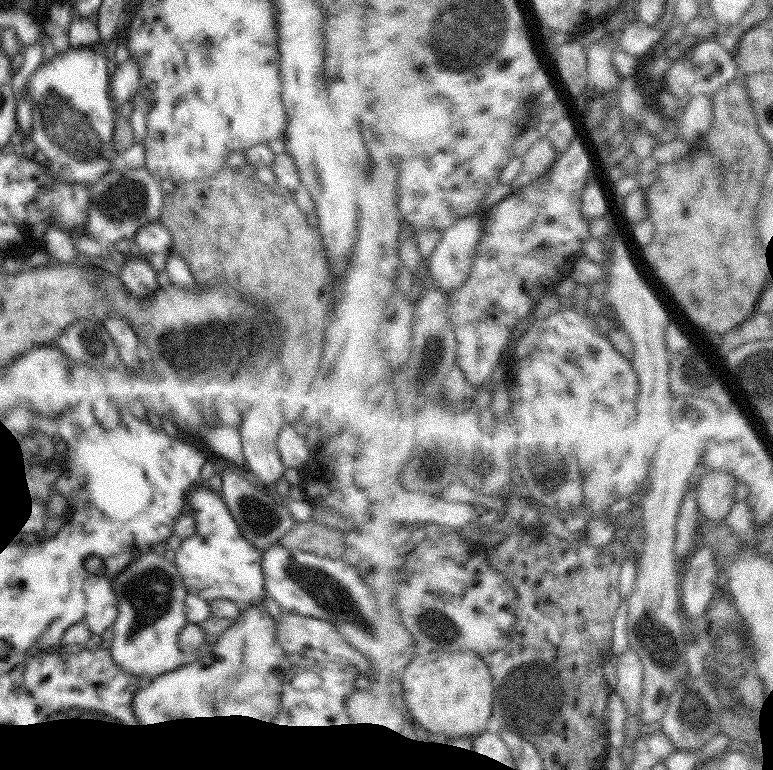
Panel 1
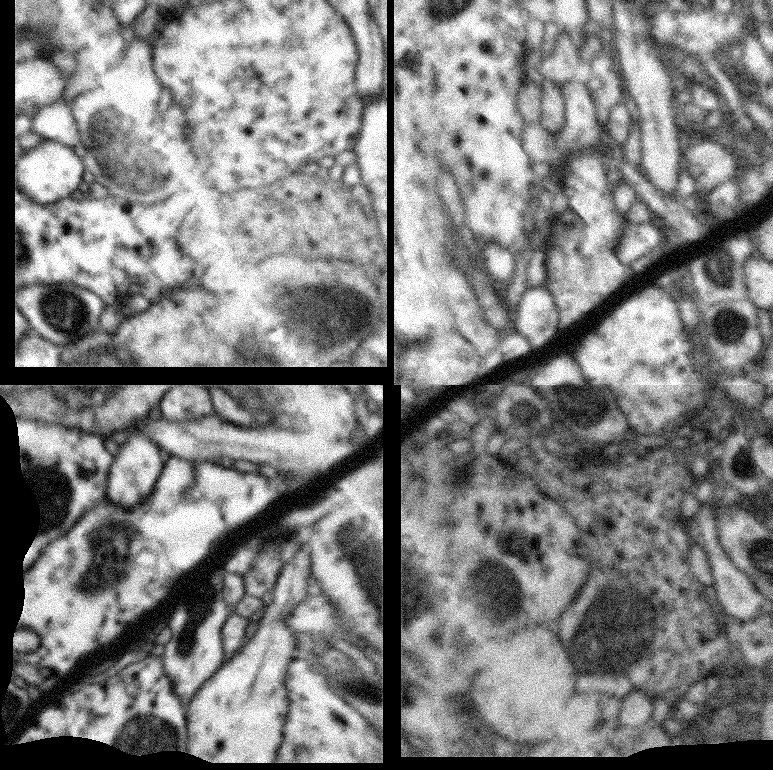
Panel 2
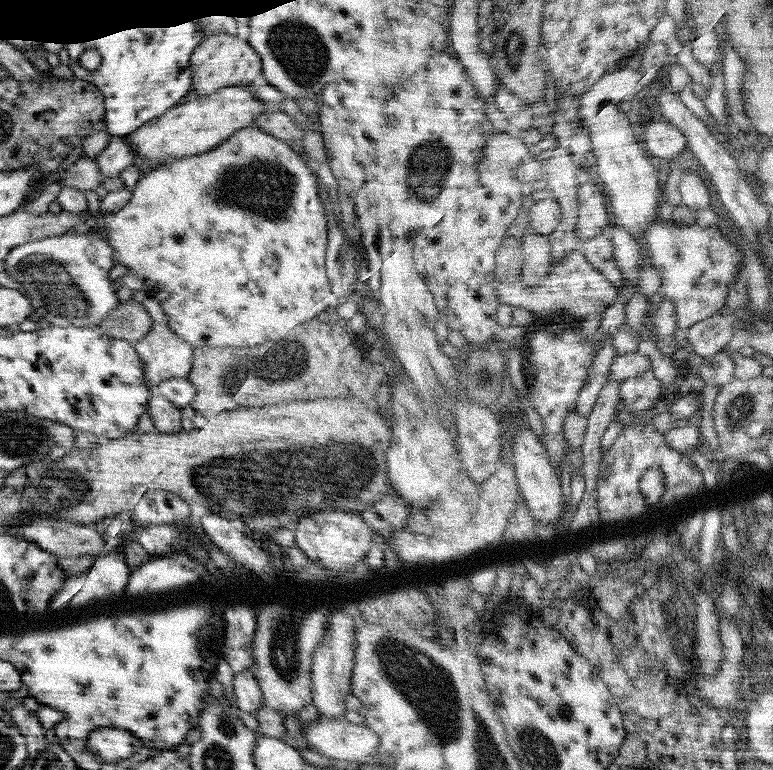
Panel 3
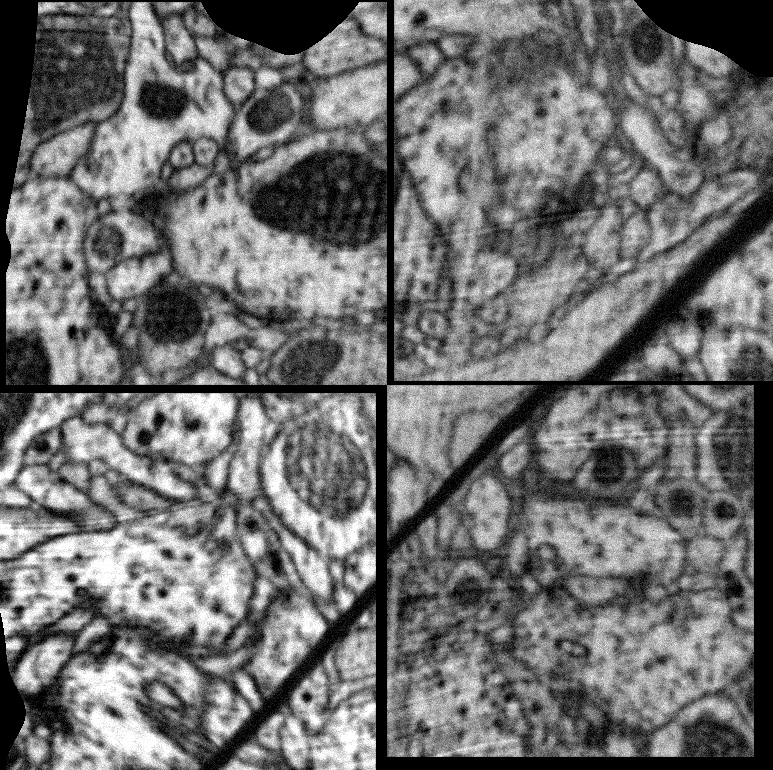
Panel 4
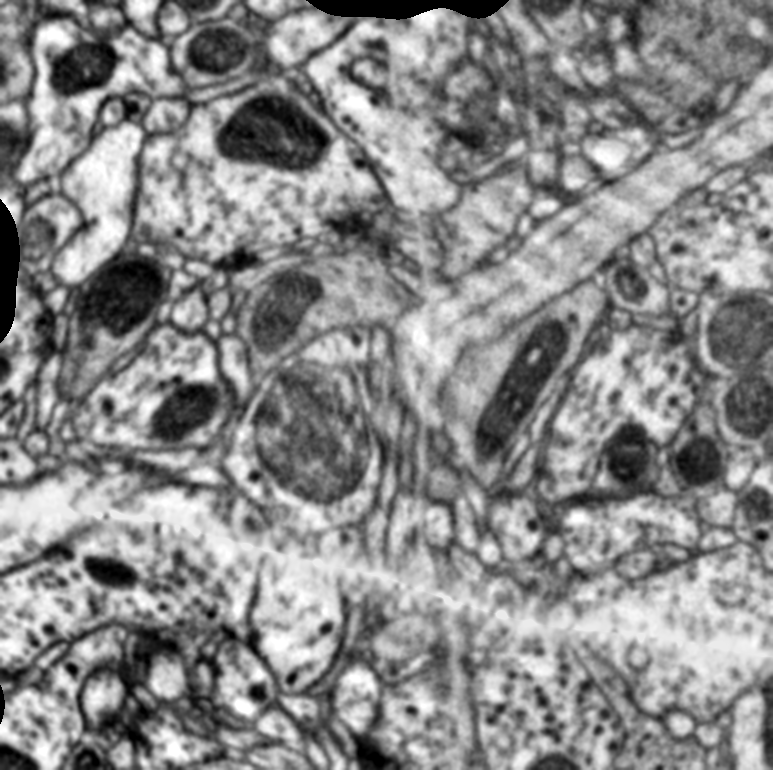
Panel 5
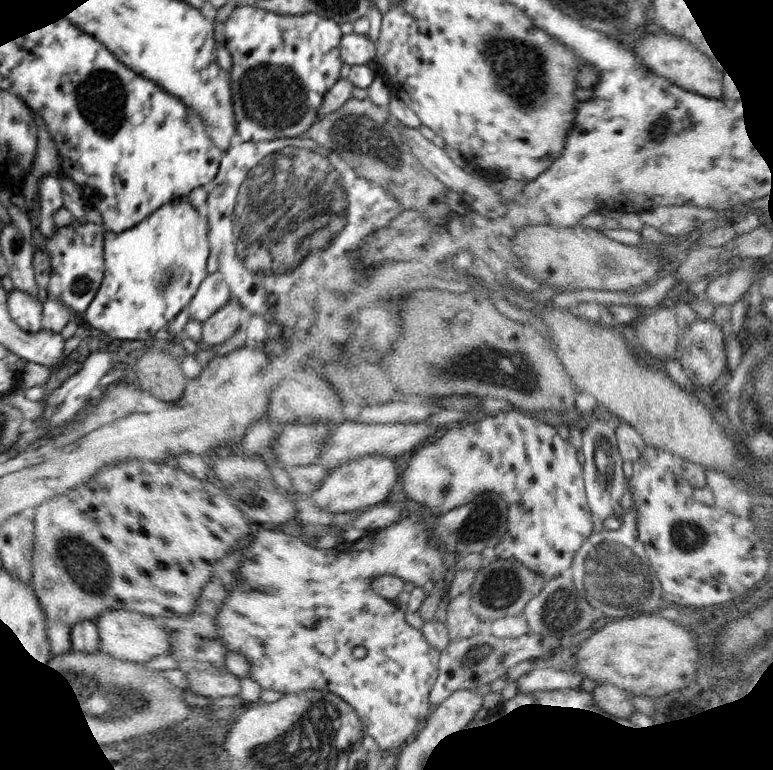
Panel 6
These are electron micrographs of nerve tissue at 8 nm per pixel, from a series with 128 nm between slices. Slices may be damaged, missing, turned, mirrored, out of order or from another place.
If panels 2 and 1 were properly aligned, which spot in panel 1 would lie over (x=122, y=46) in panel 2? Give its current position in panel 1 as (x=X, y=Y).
(x=97, y=22)

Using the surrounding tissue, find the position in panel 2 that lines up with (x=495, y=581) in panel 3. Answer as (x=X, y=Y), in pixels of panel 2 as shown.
(x=475, y=441)

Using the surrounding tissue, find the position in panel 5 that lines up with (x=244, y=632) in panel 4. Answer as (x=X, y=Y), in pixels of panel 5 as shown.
(x=255, y=602)

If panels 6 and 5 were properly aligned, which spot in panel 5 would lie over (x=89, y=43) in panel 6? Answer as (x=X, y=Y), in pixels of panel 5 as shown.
(x=57, y=560)

